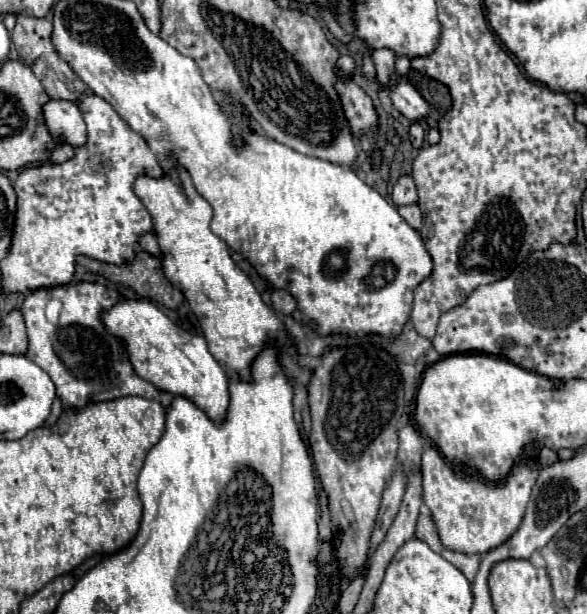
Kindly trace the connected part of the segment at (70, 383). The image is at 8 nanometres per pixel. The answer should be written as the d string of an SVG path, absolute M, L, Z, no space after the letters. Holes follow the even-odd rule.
M81 282L81 284L65 284L53 288L39 288L29 292L27 298L23 300L21 310L29 334L29 348L25 356L51 376L63 406L81 408L89 402L115 400L119 396L143 396L161 400L163 406L171 404L173 394L167 392L159 394L159 390L151 382L139 378L133 372L133 366L127 358L125 344L119 338L109 336L99 320L99 312L111 308L119 298L121 294L113 288ZM51 300L61 302L57 322L51 322L47 318L47 306Z

